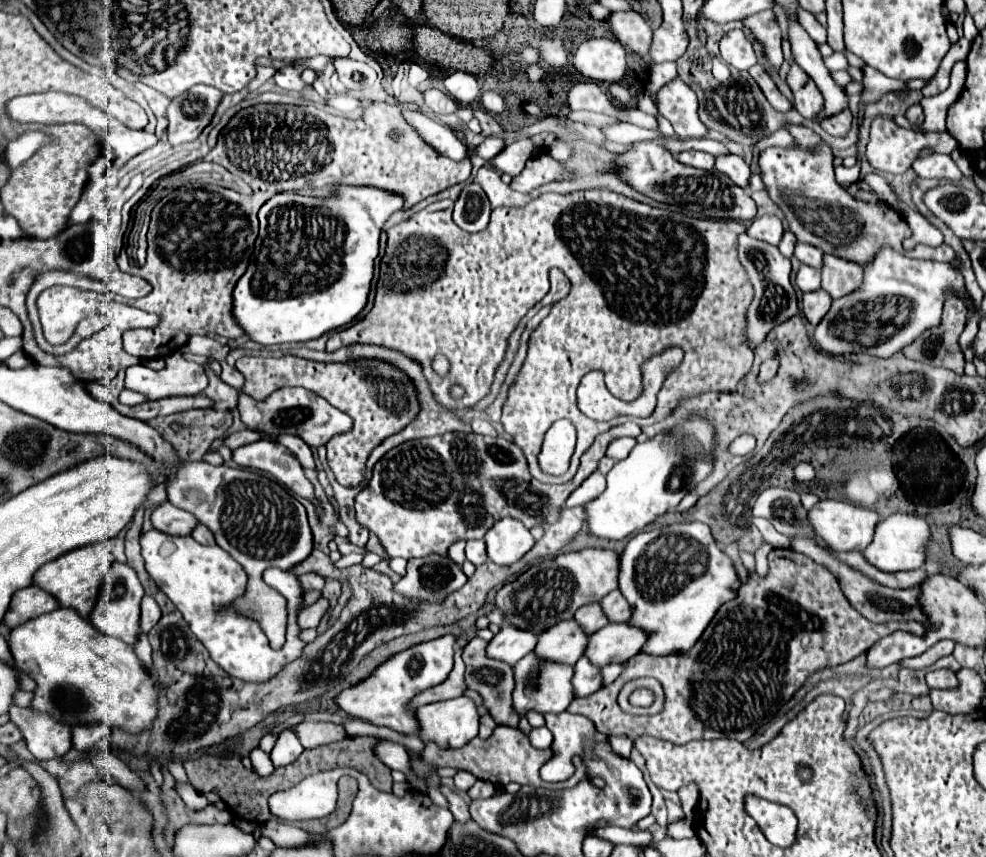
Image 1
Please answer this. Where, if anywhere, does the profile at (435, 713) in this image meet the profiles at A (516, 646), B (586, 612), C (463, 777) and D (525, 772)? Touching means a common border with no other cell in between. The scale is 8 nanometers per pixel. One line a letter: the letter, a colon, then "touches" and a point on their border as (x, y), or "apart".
A: apart
B: apart
C: apart
D: touches (451, 748)

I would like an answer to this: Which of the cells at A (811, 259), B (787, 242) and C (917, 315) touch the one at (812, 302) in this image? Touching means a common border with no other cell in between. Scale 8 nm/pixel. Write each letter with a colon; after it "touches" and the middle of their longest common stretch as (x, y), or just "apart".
A: apart
B: apart
C: touches (824, 315)

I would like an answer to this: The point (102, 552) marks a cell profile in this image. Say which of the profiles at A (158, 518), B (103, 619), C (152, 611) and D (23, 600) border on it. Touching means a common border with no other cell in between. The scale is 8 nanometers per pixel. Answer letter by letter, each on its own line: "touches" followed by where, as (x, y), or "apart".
A: apart
B: touches (101, 588)
C: apart
D: touches (47, 592)

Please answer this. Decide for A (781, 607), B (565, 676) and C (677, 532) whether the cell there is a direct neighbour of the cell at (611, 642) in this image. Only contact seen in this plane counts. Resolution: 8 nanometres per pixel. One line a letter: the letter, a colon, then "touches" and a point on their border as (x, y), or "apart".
A: touches (630, 658)
B: apart
C: touches (642, 630)

